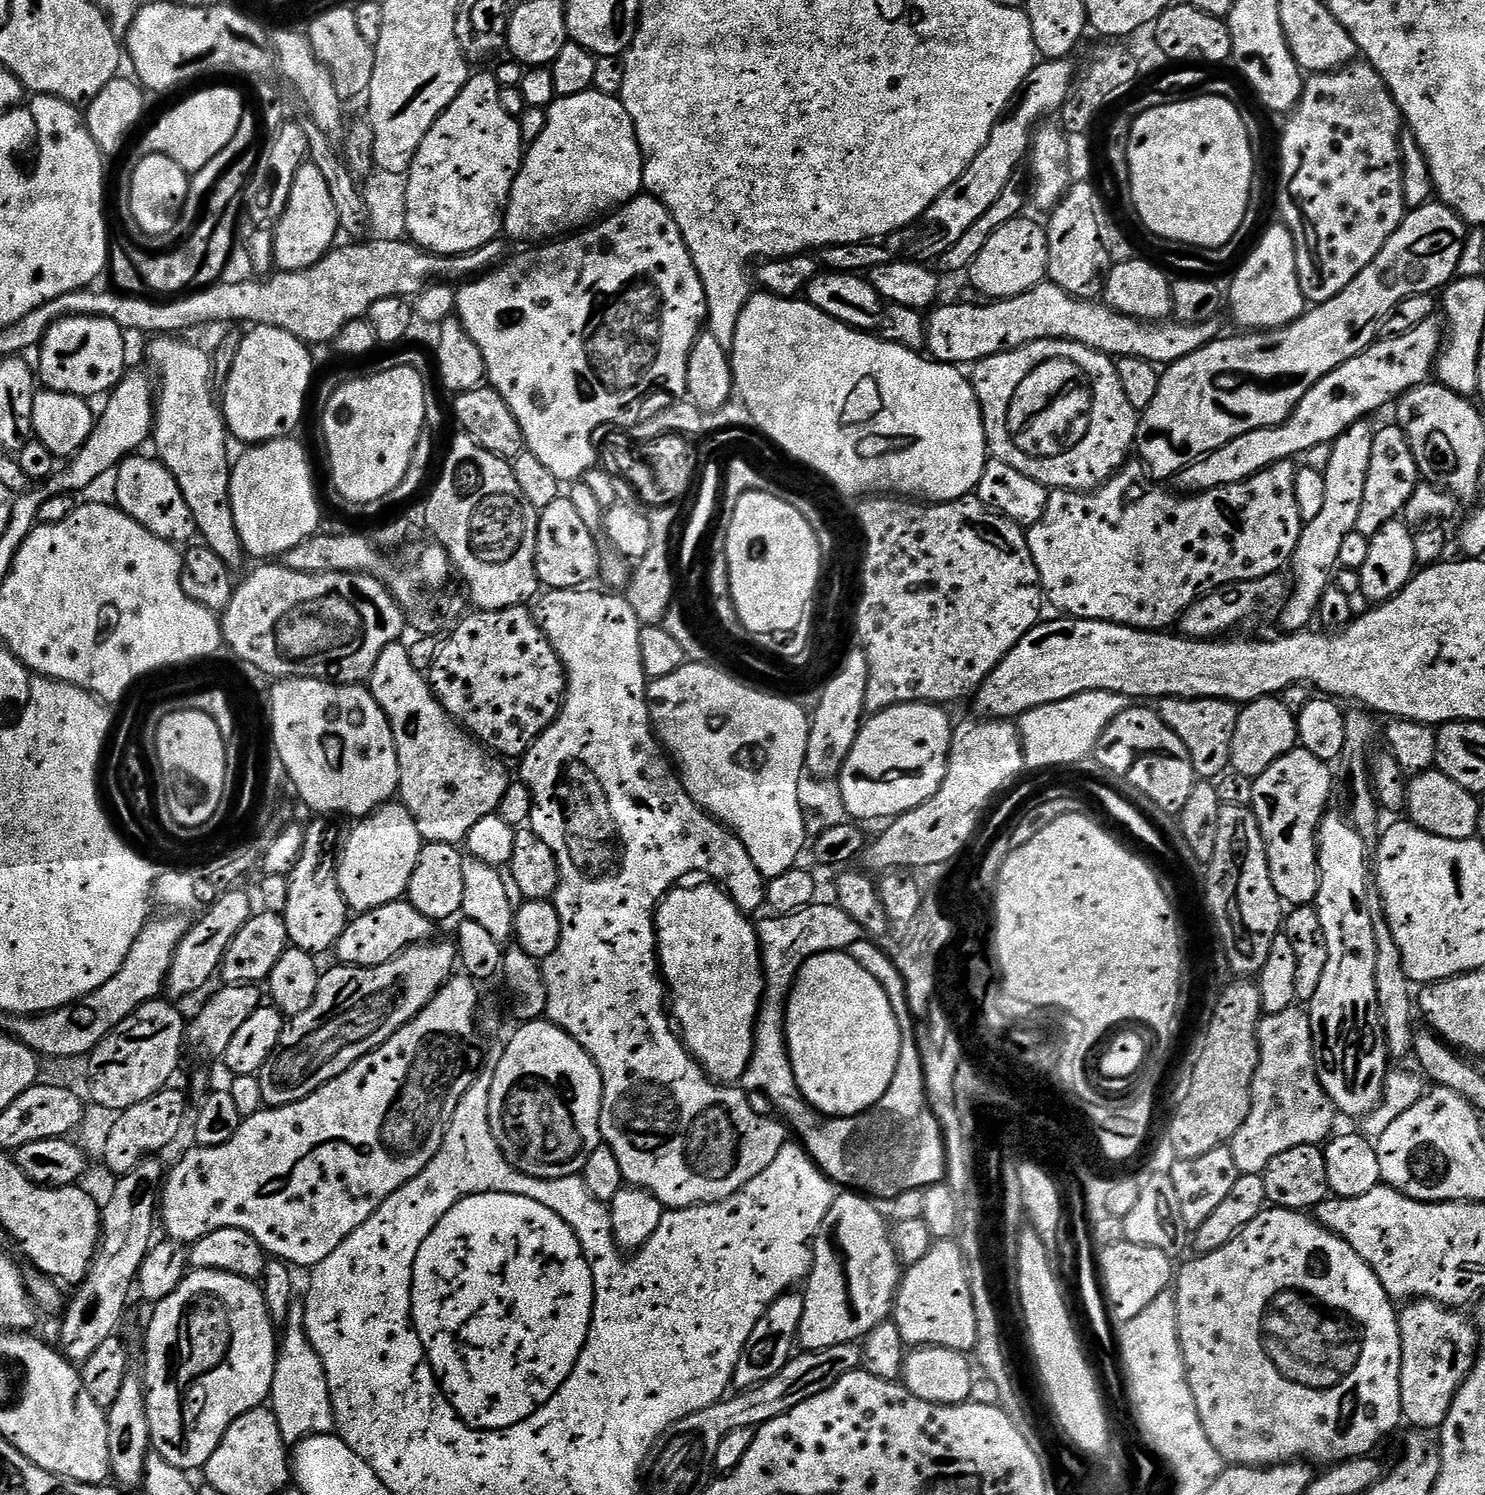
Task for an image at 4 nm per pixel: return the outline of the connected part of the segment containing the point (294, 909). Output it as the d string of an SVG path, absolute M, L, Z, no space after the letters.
M316 818L312 825L309 823L305 827L302 856L298 858L298 866L294 866L294 870L287 876L290 899L282 914L291 947L313 954L321 954L327 948L328 951L335 949L350 919L350 909L336 877L336 855L342 832L340 836L339 830L328 820L331 819Z

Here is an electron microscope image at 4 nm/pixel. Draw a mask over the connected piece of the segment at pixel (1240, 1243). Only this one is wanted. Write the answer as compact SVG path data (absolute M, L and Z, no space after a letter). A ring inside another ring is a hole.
M1268 1206L1258 1214L1258 1218L1254 1218L1254 1222L1247 1224L1232 1241L1222 1246L1222 1250L1211 1252L1209 1256L1199 1255L1195 1259L1174 1276L1180 1349L1202 1430L1206 1430L1206 1438L1210 1438L1214 1450L1218 1450L1225 1462L1245 1468L1266 1468L1299 1460L1317 1460L1320 1466L1331 1466L1375 1453L1375 1448L1396 1427L1401 1427L1402 1342L1398 1308L1392 1297L1386 1294L1382 1282L1378 1282L1374 1270L1370 1270L1368 1263L1344 1239L1317 1224L1311 1215L1303 1211Z

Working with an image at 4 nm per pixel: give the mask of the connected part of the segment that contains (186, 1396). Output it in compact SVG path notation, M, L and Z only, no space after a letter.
M218 1270L189 1271L183 1282L178 1286L178 1290L174 1290L174 1294L170 1294L170 1298L154 1305L151 1311L152 1321L149 1322L148 1333L144 1336L144 1372L142 1371L142 1379L148 1398L151 1447L174 1467L183 1470L191 1470L190 1468L200 1470L208 1463L210 1454L214 1454L214 1450L222 1442L229 1426L242 1414L261 1407L271 1397L274 1370L276 1369L276 1353L278 1351L278 1328L277 1325L272 1323L272 1316L269 1314L264 1301L263 1287L257 1281L247 1280L241 1276L226 1274Z

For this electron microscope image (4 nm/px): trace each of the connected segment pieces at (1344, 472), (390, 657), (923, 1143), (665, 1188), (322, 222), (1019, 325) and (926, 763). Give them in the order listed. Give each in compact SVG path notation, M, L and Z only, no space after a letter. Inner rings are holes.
M1367 419L1360 420L1331 443L1332 453L1323 471L1326 498L1322 501L1322 511L1318 518L1307 521L1301 527L1298 546L1290 561L1290 595L1278 616L1278 620L1284 623L1285 633L1299 632L1307 629L1311 620L1313 623L1322 594L1333 583L1342 542L1346 534L1356 531L1358 510L1362 510L1366 494L1366 470L1370 470L1370 446L1374 435L1373 425L1368 423Z
M400 642L391 644L386 646L386 650L382 650L382 654L378 654L378 662L374 662L374 670L368 675L366 687L378 702L378 706L388 715L398 754L398 796L410 810L420 836L430 844L459 845L466 838L466 834L470 834L470 826L474 826L474 822L493 815L499 809L510 777L504 769L505 761L481 747L448 715L432 693L422 672L416 669L411 654L402 645Z
M865 938L850 949L854 962L858 962L858 966L862 966L862 970L866 970L873 978L878 978L882 990L886 990L886 998L890 998L890 1006L900 1027L896 1079L890 1082L886 1094L882 1094L875 1109L858 1116L829 1119L812 1107L812 1103L805 1100L796 1087L794 1070L788 1057L788 1040L780 1040L781 1034L786 1031L786 1024L776 1024L776 1016L764 1019L764 1028L756 1028L760 1044L752 1053L750 1080L752 1076L753 1086L761 1088L768 1095L769 1102L780 1111L779 1119L789 1129L797 1131L795 1139L808 1147L812 1160L833 1184L863 1194L876 1202L891 1202L898 1198L898 1194L906 1194L906 1190L923 1190L945 1179L944 1134L928 1104L928 1091L923 1080L924 1060L920 1057L921 1041L916 1040L918 1020L910 1010L906 982L897 961L892 961L876 944L879 943L875 939ZM902 1080L915 1080L914 1087L901 1086ZM807 1124L808 1135L805 1134ZM834 1128L838 1132L842 1130L844 1134L834 1138Z
M554 588L545 591L535 605L537 608L534 608L534 615L540 624L540 629L544 631L550 646L563 662L564 674L568 677L568 690L564 693L564 703L560 705L559 716L528 747L528 751L519 761L519 764L521 763L519 779L532 792L530 827L538 834L538 838L542 838L542 842L546 842L546 846L550 846L550 850L554 850L554 858L558 858L560 867L560 885L556 888L554 903L556 917L562 922L562 938L554 954L543 957L542 960L548 995L546 1016L566 1034L574 1037L598 1066L604 1087L604 1097L600 1107L600 1135L603 1143L607 1144L610 1150L614 1150L614 1158L618 1158L618 1166L622 1166L625 1185L644 1188L645 1191L654 1194L654 1198L658 1198L658 1202L662 1202L665 1209L693 1208L696 1204L713 1204L730 1198L730 1194L742 1190L742 1186L746 1186L750 1178L758 1178L758 1174L762 1174L762 1170L766 1170L766 1166L770 1166L774 1158L778 1158L778 1150L782 1150L786 1142L786 1136L784 1136L786 1128L779 1119L767 1120L766 1117L759 1116L752 1109L747 1094L740 1089L740 1086L725 1086L713 1080L700 1067L700 1063L692 1057L691 1052L684 1047L683 1039L674 1031L670 1023L670 1012L666 1007L666 985L660 974L660 961L656 947L656 909L659 908L665 895L683 881L680 880L683 876L688 876L691 872L705 872L708 875L705 877L722 885L724 891L732 897L732 901L741 911L745 914L753 914L752 912L758 911L760 907L762 909L765 907L766 881L758 870L758 866L754 866L754 861L750 858L746 846L742 846L739 838L728 831L720 821L713 820L689 798L677 769L670 763L652 727L652 716L648 712L650 681L644 675L642 666L642 642L640 641L642 625L638 622L638 614L634 614L627 598L615 591L588 591L592 590Z
M311 162L300 165L298 174L294 174L294 186L290 186L290 198L283 201L282 207L284 213L278 216L274 224L275 267L281 272L306 270L332 251L337 243L336 235L340 236L342 232L329 183L316 165Z
M1051 282L1034 286L1009 300L994 300L980 305L964 305L957 302L943 304L933 307L930 312L932 317L930 315L927 317L928 343L926 352L933 361L953 366L971 366L977 360L985 360L994 354L1002 354L1015 348L1021 348L1035 340L1073 340L1078 342L1081 348L1093 348L1113 358L1133 356L1148 360L1157 366L1167 366L1176 360L1194 354L1199 348L1206 346L1218 336L1215 323L1141 322L1135 320L1133 316L1124 316L1121 312L1115 312L1103 302L1077 300L1075 296L1066 294L1066 290L1062 290L1058 285Z
M899 704L865 719L838 777L842 802L853 821L891 821L926 803L942 786L954 727L944 712L939 704Z

